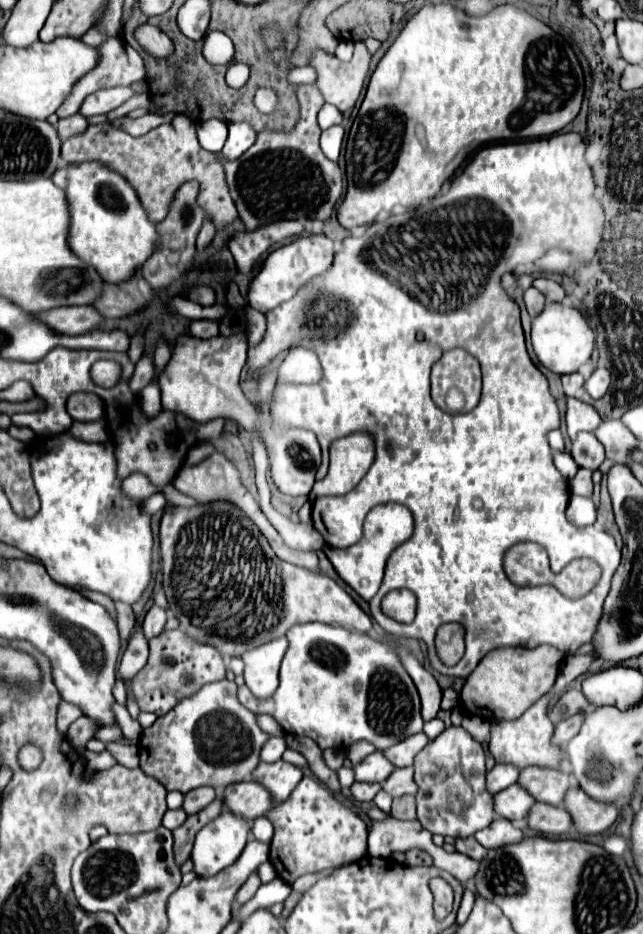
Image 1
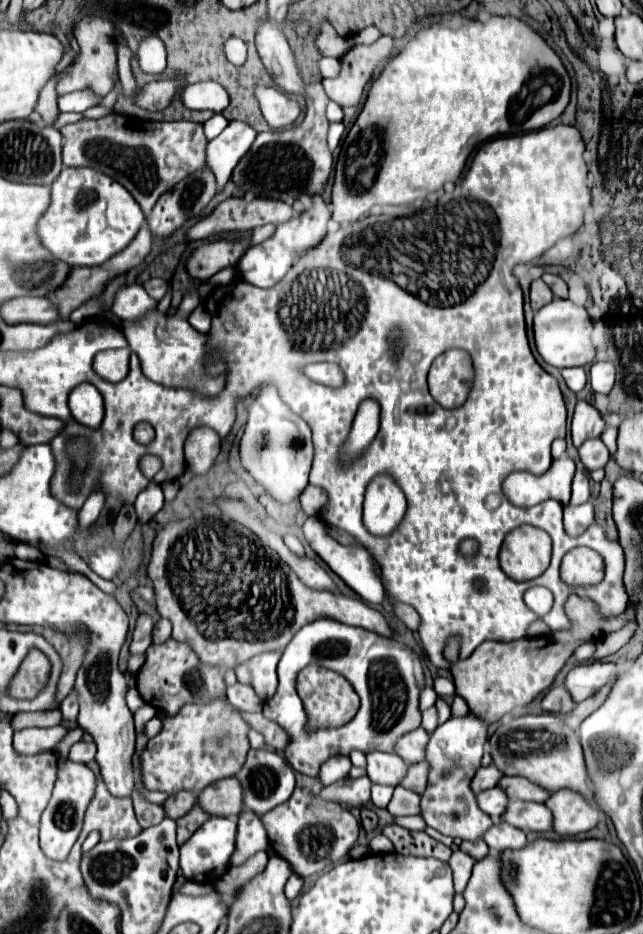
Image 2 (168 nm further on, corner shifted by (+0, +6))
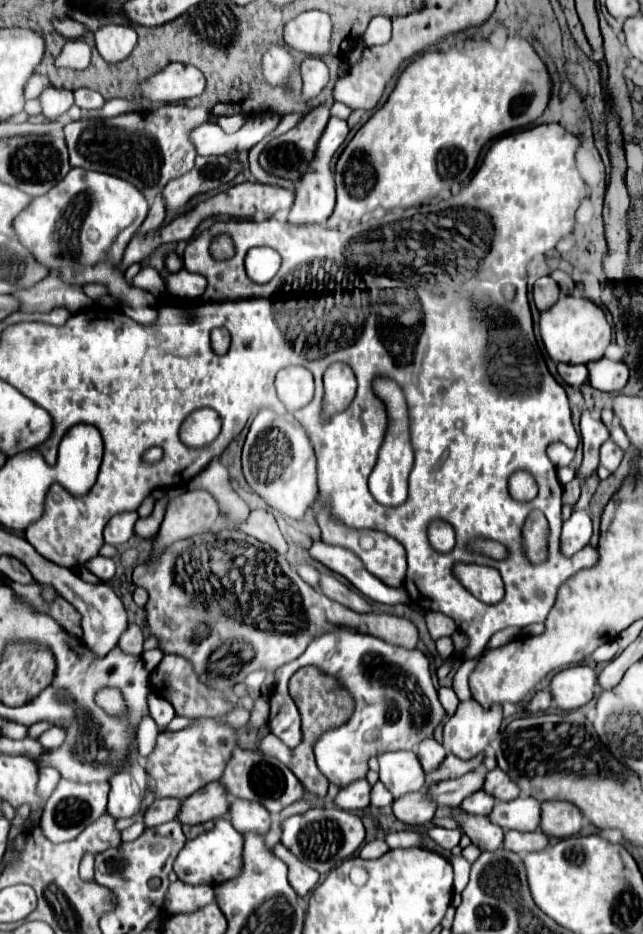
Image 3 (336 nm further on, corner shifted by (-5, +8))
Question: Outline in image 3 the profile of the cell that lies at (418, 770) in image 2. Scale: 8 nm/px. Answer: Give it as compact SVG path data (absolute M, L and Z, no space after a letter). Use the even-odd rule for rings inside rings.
M483 753L477 755L477 759L471 759L471 761L461 761L455 755L447 755L435 771L425 775L425 787L431 787L433 783L447 781L447 779L457 779L457 777L465 775L467 771L471 771L473 767L479 767L481 761L483 761Z

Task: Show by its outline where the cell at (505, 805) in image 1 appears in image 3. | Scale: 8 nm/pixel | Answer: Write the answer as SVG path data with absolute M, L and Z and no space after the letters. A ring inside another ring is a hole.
M477 791L477 795L471 795L469 799L465 799L461 803L461 807L465 807L465 811L477 813L477 815L489 815L493 805L495 805L495 797L485 791Z

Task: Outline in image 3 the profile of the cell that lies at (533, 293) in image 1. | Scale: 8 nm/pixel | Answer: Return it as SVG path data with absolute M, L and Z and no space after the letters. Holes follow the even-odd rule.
M549 277L543 279L539 285L533 287L533 297L535 297L535 301L537 301L537 309L539 309L539 311L547 309L547 307L557 299L557 295L559 295L559 287L557 287L557 283L551 281Z

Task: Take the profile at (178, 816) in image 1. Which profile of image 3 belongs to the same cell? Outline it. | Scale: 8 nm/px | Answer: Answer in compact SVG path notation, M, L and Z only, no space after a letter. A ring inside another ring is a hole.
M137 821L137 823L133 823L131 827L123 829L123 831L121 831L121 837L123 837L123 841L133 841L133 839L137 839L143 831L145 831L145 823L143 823L143 821Z

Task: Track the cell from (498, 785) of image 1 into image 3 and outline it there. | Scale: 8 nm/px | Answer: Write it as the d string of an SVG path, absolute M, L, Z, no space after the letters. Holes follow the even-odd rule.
M477 767L459 779L437 783L437 787L431 787L427 791L433 791L433 799L437 799L439 807L457 807L461 805L461 799L467 799L475 791L483 789L485 777L487 771L483 767Z

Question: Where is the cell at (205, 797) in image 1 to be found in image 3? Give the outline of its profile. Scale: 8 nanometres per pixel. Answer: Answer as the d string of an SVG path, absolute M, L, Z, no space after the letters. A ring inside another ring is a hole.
M175 797L157 799L145 813L145 825L155 827L155 825L161 825L161 823L173 821L173 819L177 819L179 809L181 809L181 801L175 799Z

